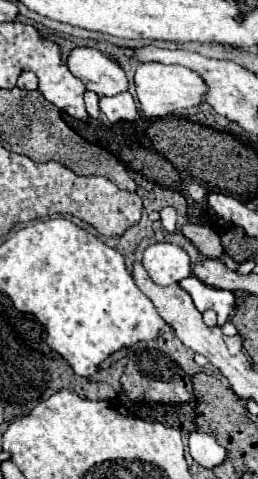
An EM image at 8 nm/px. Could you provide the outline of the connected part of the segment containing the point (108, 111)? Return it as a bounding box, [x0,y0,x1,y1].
[99,92,139,122]

